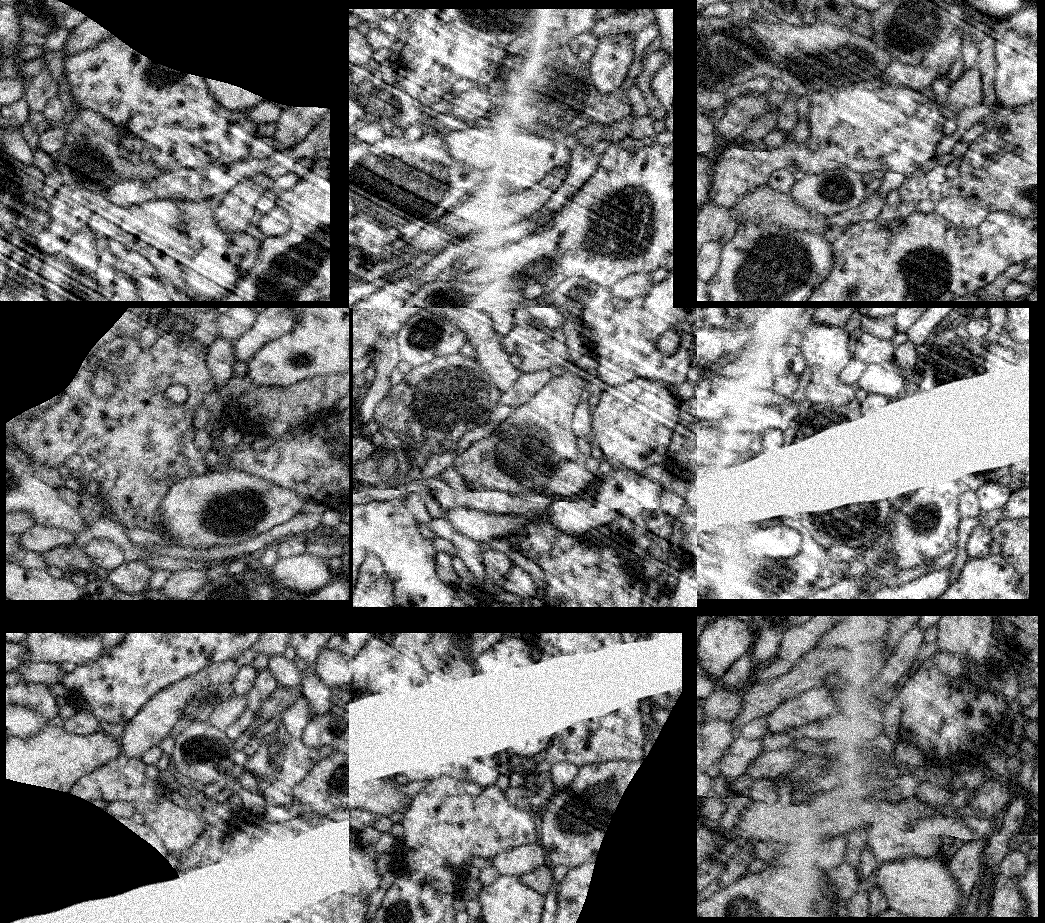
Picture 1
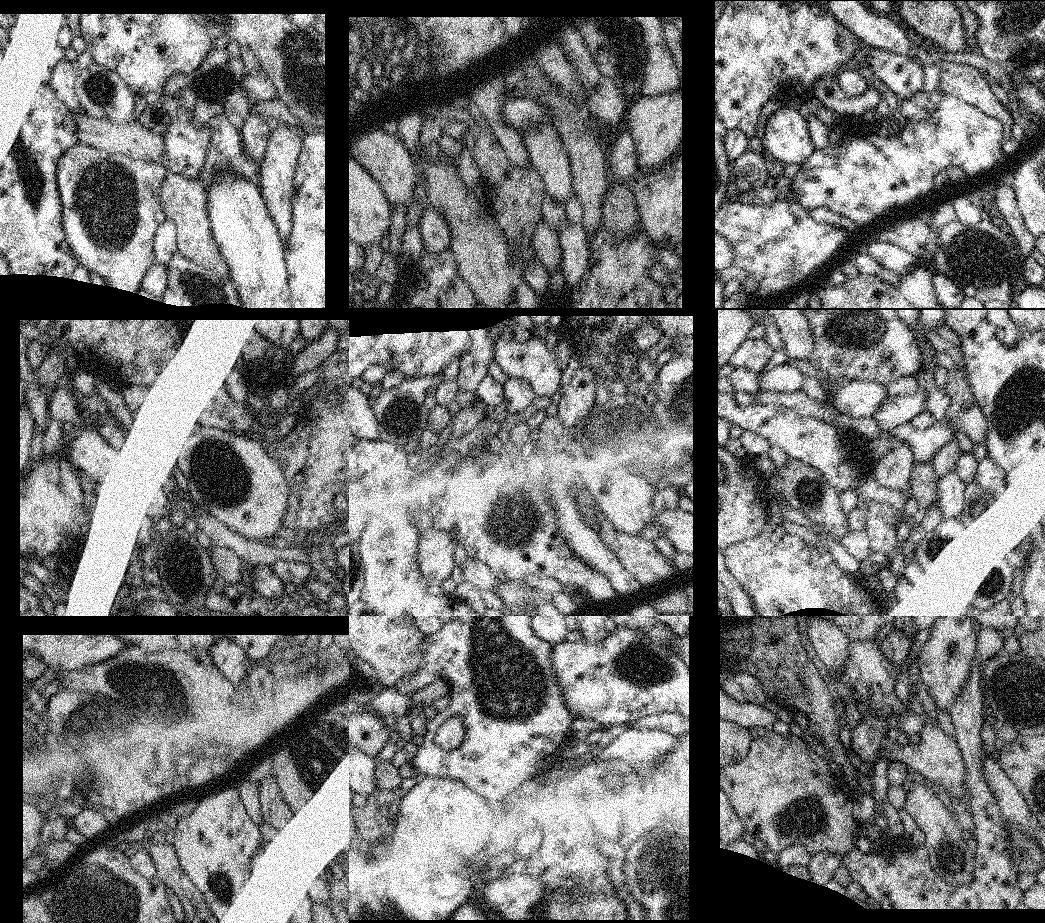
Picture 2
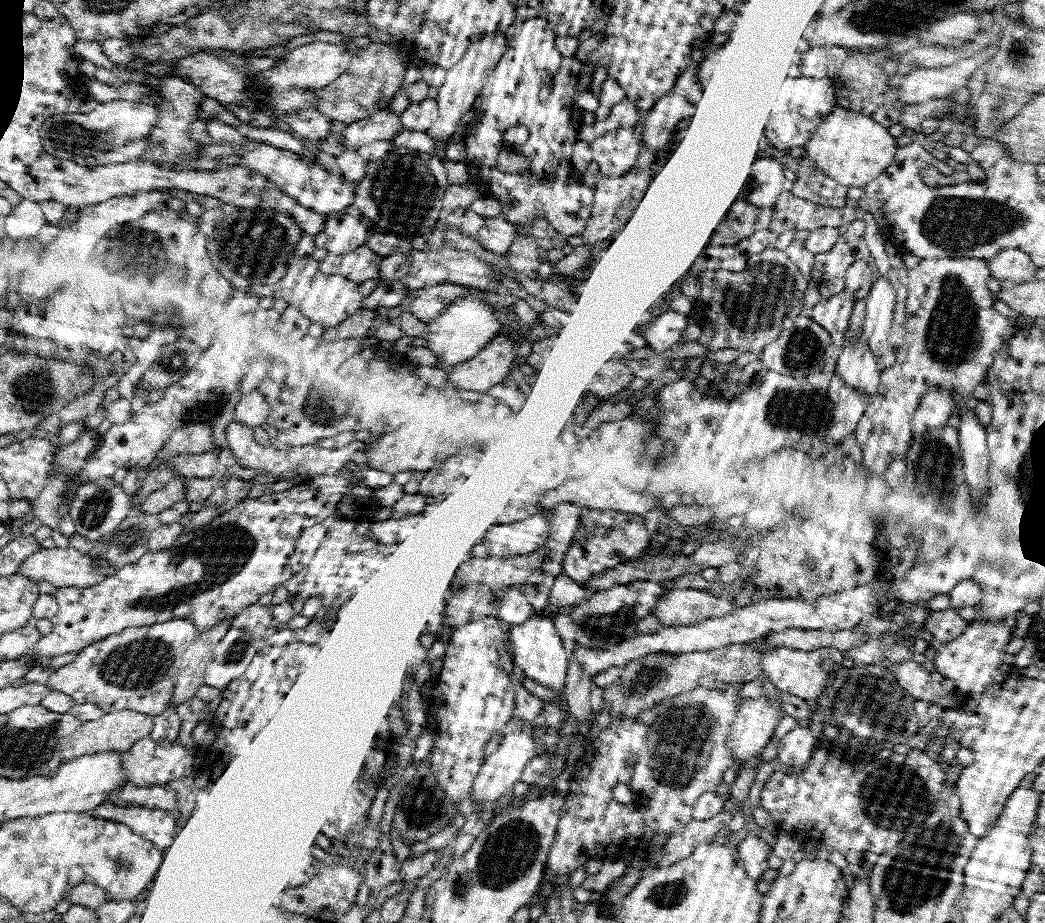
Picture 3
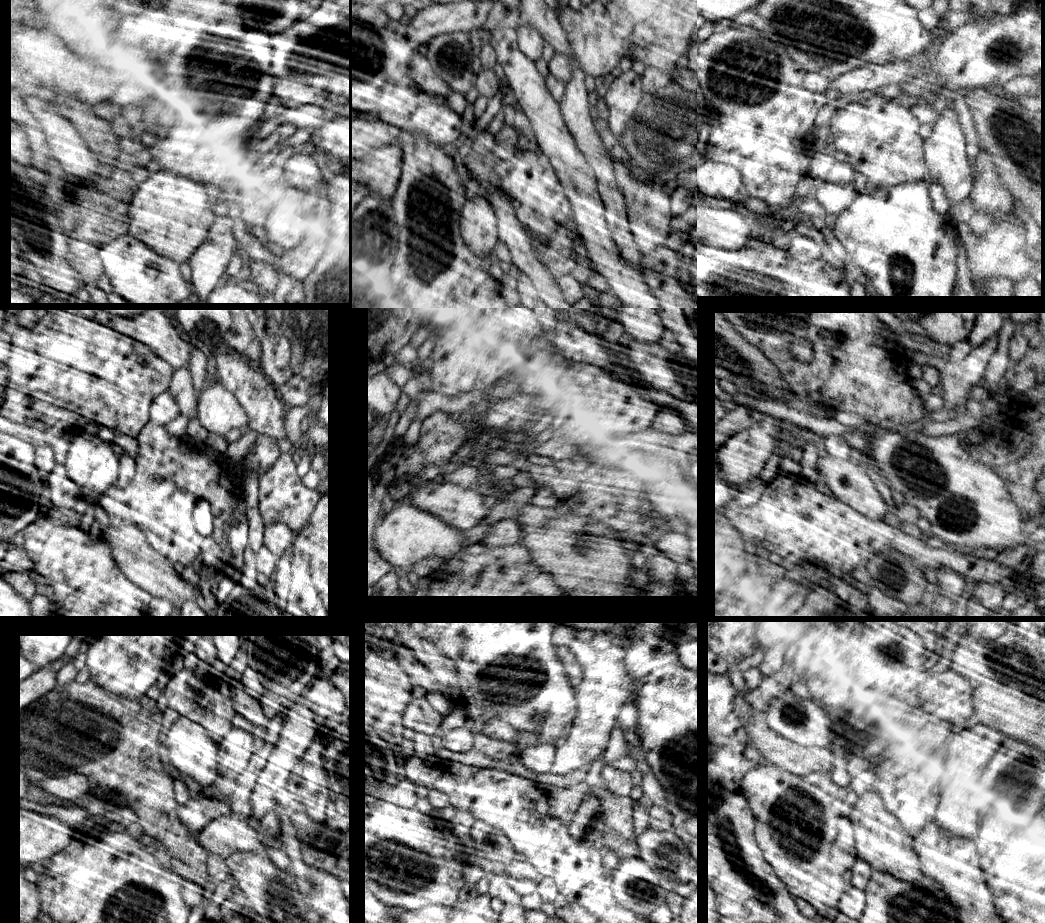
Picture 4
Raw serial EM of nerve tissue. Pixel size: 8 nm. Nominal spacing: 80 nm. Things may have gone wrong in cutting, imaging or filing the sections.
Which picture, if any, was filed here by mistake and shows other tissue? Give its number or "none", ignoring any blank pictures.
none

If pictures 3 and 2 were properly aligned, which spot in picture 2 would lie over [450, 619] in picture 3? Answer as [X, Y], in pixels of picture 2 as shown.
[639, 242]

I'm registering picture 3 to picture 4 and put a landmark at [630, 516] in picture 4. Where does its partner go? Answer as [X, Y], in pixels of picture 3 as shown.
[444, 486]

